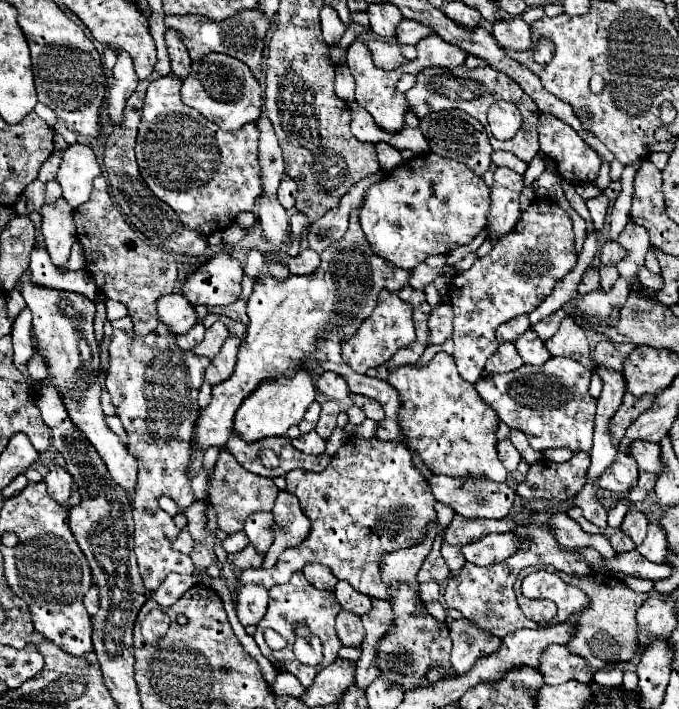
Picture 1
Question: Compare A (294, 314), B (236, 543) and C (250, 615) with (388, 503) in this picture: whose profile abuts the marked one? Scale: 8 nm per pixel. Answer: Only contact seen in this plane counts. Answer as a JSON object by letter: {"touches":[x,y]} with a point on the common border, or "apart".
{"A":{"touches":[389,440]},"B":"apart","C":{"touches":[256,584]}}

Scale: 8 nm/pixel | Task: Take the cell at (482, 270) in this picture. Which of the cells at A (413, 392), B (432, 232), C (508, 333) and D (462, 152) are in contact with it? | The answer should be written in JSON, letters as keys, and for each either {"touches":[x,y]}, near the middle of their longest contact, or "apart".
{"A":{"touches":[459,373]},"B":"apart","C":{"touches":[505,322]},"D":"apart"}

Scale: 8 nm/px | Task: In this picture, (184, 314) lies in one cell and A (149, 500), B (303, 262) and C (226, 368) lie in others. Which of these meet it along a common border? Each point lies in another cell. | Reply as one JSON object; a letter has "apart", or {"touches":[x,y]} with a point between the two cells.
{"A":{"touches":[169,328]},"B":"apart","C":"apart"}

